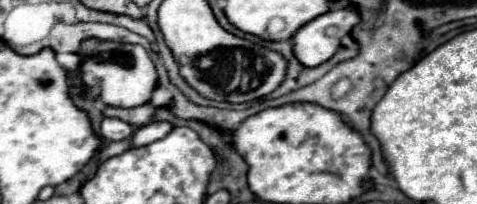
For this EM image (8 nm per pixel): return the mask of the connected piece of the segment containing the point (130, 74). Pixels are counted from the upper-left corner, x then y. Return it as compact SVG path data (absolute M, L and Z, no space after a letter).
M83 39L77 51L81 57L79 75L87 89L97 89L99 99L111 107L145 105L157 85L157 71L149 53L141 45L105 43L105 39Z

